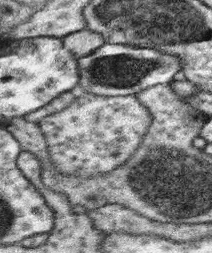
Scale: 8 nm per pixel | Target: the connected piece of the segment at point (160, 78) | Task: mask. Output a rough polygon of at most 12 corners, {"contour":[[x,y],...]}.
{"contour":[[108,44],[78,60],[88,94],[137,96],[168,85],[182,59]]}

